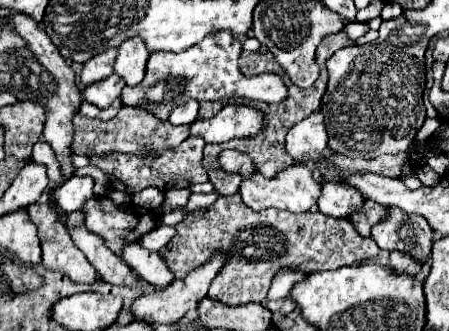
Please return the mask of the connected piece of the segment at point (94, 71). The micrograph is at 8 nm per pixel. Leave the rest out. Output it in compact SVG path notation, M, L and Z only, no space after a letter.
M106 49L104 53L88 59L88 63L84 65L82 75L80 75L80 85L78 85L80 91L84 91L84 87L88 87L90 83L96 83L98 79L112 75L114 57L116 57L116 49Z

